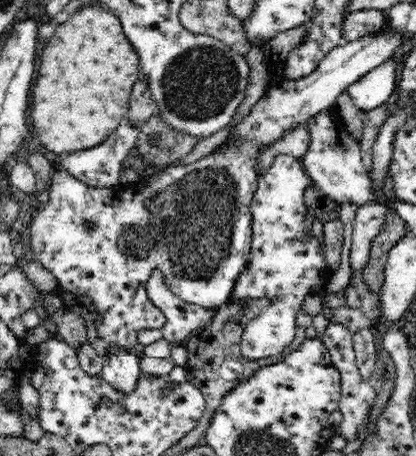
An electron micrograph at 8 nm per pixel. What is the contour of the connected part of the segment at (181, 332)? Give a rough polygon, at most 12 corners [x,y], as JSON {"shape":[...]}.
{"shape":[[160,272],[146,291],[169,342],[187,341],[217,311],[182,301]]}

